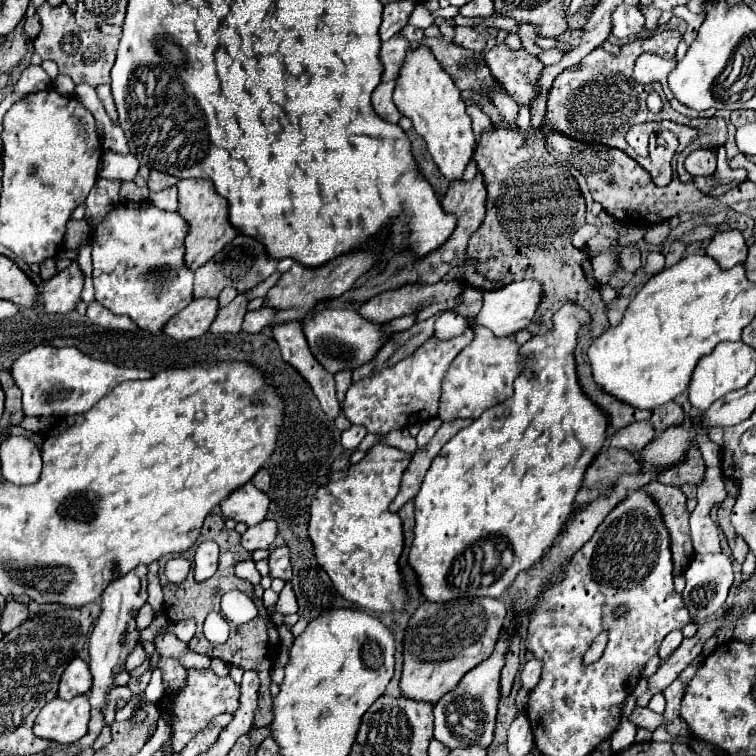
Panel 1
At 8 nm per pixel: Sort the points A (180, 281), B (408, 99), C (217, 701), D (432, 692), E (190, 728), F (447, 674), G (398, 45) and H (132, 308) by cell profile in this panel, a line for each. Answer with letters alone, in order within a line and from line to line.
A H
B
C E
D F
G

